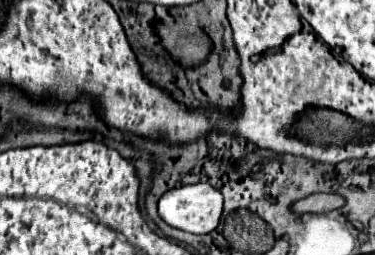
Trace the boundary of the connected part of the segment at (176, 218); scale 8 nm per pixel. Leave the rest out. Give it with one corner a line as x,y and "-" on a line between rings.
196,183
166,191
158,203
160,217
194,235
212,233
222,217
222,193
210,183

